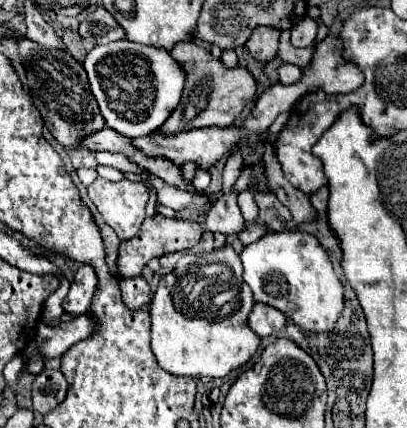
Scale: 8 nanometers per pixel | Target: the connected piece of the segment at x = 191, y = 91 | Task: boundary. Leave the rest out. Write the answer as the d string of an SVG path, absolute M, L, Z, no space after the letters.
M177 43L171 51L171 57L185 69L185 89L181 103L171 113L171 117L161 125L163 133L181 133L193 127L227 127L235 117L245 109L245 105L257 93L257 81L245 67L227 69L221 59L215 59L205 47L197 43Z

